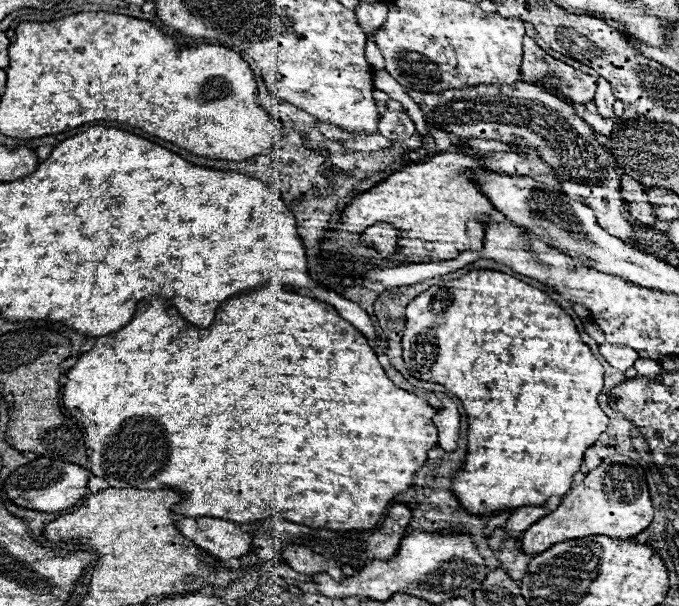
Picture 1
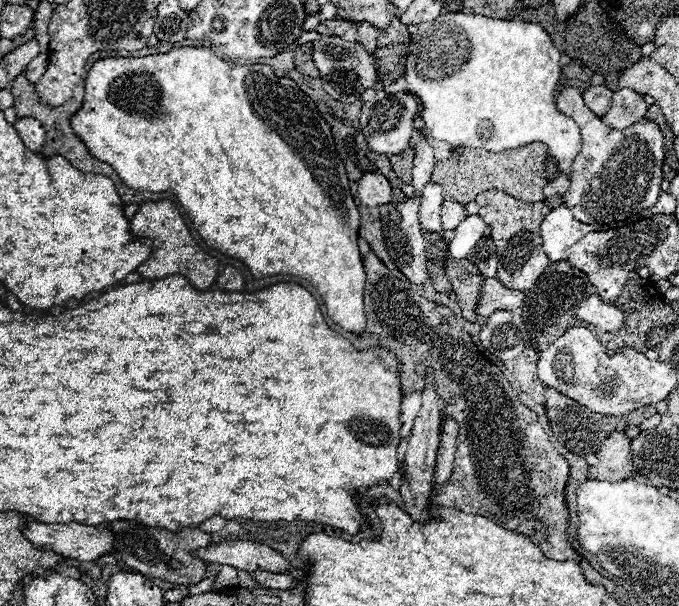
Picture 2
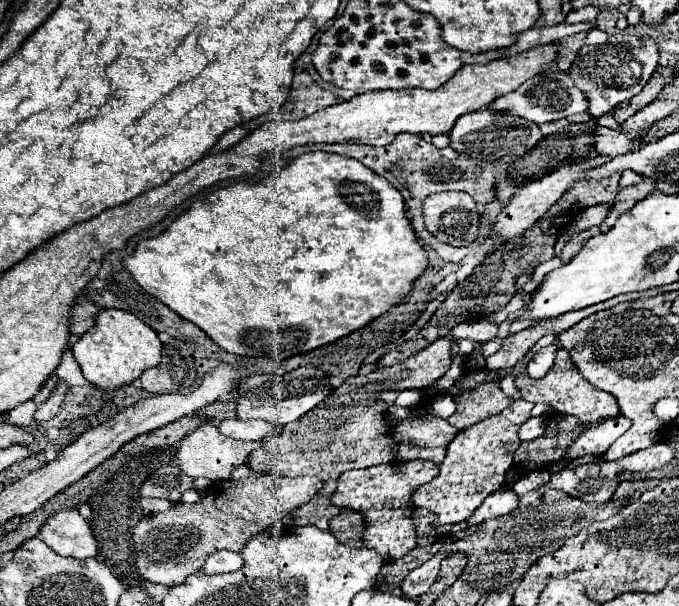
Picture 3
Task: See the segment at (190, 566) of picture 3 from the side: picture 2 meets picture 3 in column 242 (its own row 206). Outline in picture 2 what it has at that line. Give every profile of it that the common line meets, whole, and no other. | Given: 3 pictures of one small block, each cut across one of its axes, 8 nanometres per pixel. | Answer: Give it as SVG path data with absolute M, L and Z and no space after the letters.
M486 190L476 196L476 202L480 206L478 216L484 220L484 224L490 228L490 238L496 244L498 252L498 280L512 290L526 292L530 290L540 274L546 270L550 260L546 258L542 250L542 238L540 238L540 222L550 212L544 202L522 202L516 200L502 190Z

